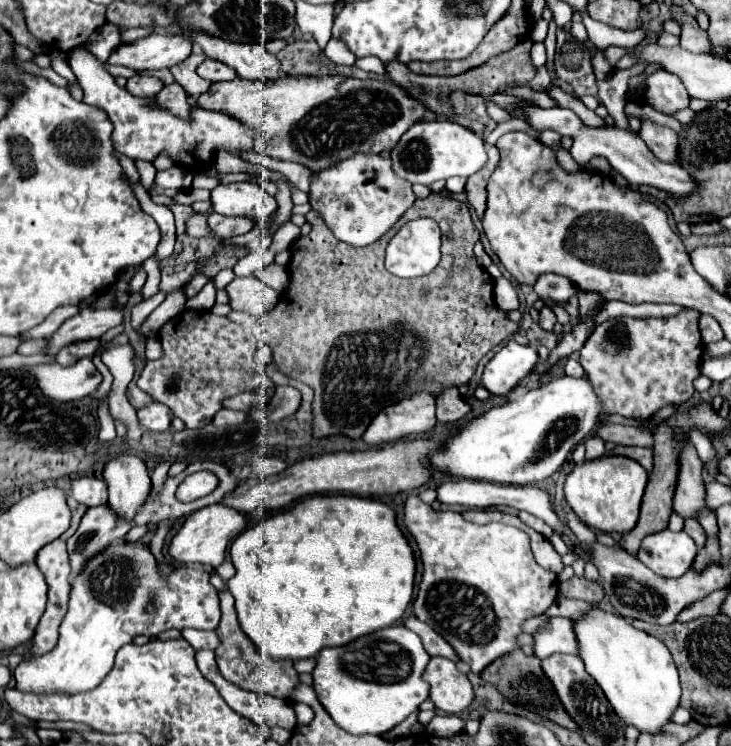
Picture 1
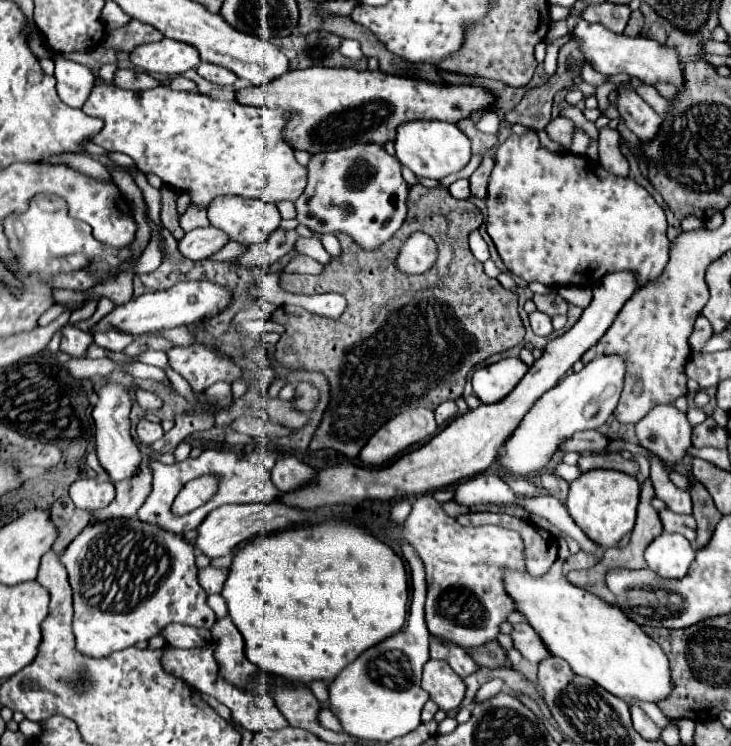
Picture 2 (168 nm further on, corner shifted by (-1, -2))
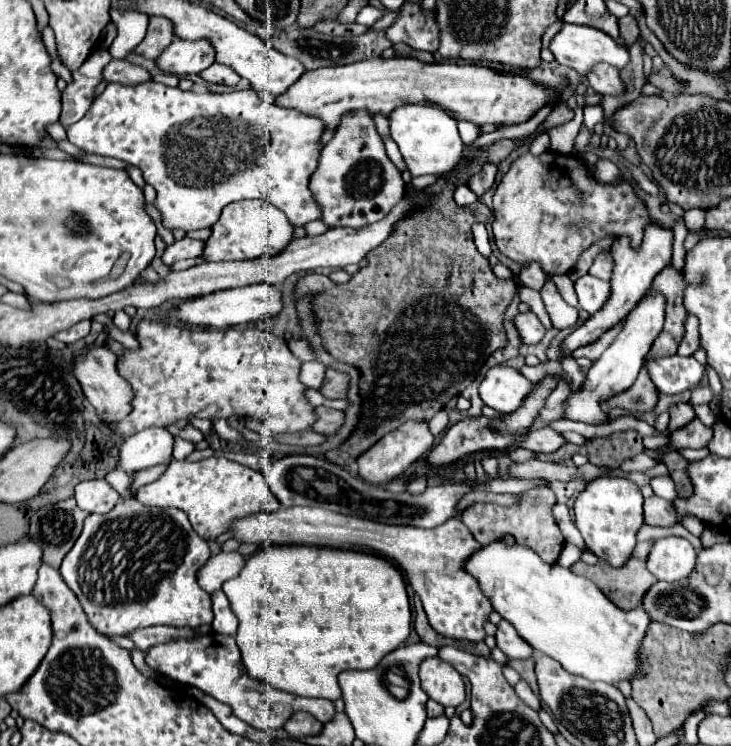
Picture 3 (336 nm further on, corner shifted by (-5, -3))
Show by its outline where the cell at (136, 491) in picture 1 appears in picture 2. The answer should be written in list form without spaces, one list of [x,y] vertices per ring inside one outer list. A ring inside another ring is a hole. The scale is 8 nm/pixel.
[[[102,382],[100,390],[96,392],[92,418],[96,426],[96,454],[98,454],[100,464],[108,470],[112,482],[134,476],[140,464],[140,456],[142,456],[134,444],[134,438],[130,436],[130,420],[128,420],[130,408],[132,408],[132,398],[130,398],[130,390],[124,384]]]

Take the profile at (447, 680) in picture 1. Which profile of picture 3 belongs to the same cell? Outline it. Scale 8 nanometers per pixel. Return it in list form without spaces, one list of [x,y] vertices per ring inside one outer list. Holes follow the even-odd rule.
[[[438,657],[422,661],[420,681],[428,697],[444,707],[458,707],[464,701],[464,681],[460,673],[450,663]]]

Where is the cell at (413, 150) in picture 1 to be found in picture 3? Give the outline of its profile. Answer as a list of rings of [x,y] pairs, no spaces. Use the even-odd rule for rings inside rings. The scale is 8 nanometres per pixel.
[[[430,105],[398,107],[390,115],[390,133],[408,165],[408,171],[414,177],[428,175],[428,173],[442,175],[446,171],[452,171],[462,161],[464,143],[458,135],[456,121],[438,107],[430,107]]]

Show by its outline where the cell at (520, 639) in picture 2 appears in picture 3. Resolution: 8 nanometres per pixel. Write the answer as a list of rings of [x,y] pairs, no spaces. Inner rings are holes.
[[[502,621],[498,625],[496,641],[498,641],[498,647],[510,659],[530,659],[534,655],[534,649],[528,643],[524,643],[524,639],[518,635],[518,631],[514,627],[510,627],[508,621]]]

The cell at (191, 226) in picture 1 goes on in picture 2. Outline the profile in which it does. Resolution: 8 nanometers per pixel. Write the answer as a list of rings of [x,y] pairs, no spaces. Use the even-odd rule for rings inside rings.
[[[162,186],[160,188],[160,202],[162,202],[162,208],[160,208],[160,222],[164,228],[168,228],[172,232],[172,236],[176,240],[180,240],[184,236],[184,230],[180,228],[178,224],[178,214],[176,214],[176,190],[172,190],[170,186]]]

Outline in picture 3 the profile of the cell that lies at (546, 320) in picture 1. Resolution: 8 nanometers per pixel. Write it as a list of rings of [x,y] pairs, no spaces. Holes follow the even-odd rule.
[[[532,311],[520,313],[516,317],[516,327],[518,327],[524,343],[538,343],[544,337],[544,333],[546,333],[544,325],[540,323],[540,319]]]

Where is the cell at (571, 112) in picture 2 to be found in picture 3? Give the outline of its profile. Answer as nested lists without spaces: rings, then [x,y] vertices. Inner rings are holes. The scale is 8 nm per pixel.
[[[600,157],[594,167],[596,167],[596,179],[602,179],[604,183],[612,183],[620,175],[618,165],[614,165],[612,161],[608,161],[604,157]]]

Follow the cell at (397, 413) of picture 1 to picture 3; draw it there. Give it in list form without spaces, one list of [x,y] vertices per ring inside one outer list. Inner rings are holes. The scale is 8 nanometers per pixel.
[[[406,421],[398,429],[386,433],[376,445],[358,457],[358,473],[368,483],[380,485],[400,477],[414,461],[418,461],[434,443],[434,435],[428,429],[428,421]]]

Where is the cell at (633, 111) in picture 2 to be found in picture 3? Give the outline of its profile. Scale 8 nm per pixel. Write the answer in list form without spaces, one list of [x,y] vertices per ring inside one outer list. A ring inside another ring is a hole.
[[[594,67],[594,71],[590,71],[586,77],[596,93],[612,97],[622,97],[626,93],[626,83],[620,79],[620,73],[614,71],[614,67]]]

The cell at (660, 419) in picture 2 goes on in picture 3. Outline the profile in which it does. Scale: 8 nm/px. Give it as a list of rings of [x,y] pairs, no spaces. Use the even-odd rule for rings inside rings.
[[[676,403],[676,405],[670,405],[670,423],[668,423],[668,435],[672,431],[678,431],[682,427],[686,427],[692,419],[694,419],[694,409],[688,405],[688,403]]]

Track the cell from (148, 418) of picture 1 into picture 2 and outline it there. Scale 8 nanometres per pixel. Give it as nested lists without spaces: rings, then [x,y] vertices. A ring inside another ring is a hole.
[[[140,420],[138,426],[136,426],[136,444],[138,446],[150,446],[156,440],[160,440],[162,434],[164,434],[164,430],[162,430],[160,424],[154,424],[154,422],[148,422],[148,420]]]

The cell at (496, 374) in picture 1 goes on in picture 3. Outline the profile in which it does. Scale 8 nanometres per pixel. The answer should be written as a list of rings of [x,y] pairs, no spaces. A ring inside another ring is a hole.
[[[494,365],[480,383],[480,399],[498,413],[514,411],[530,393],[532,383],[514,367]]]

